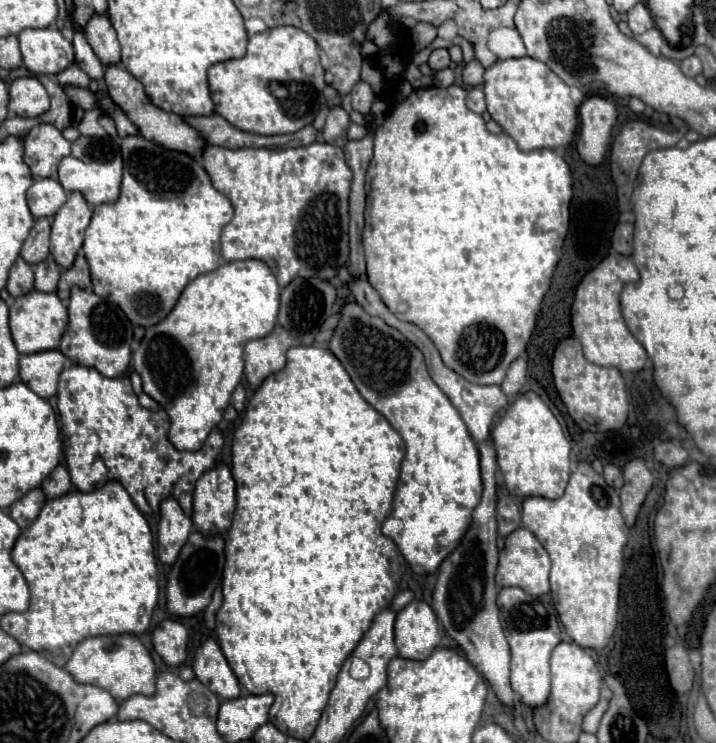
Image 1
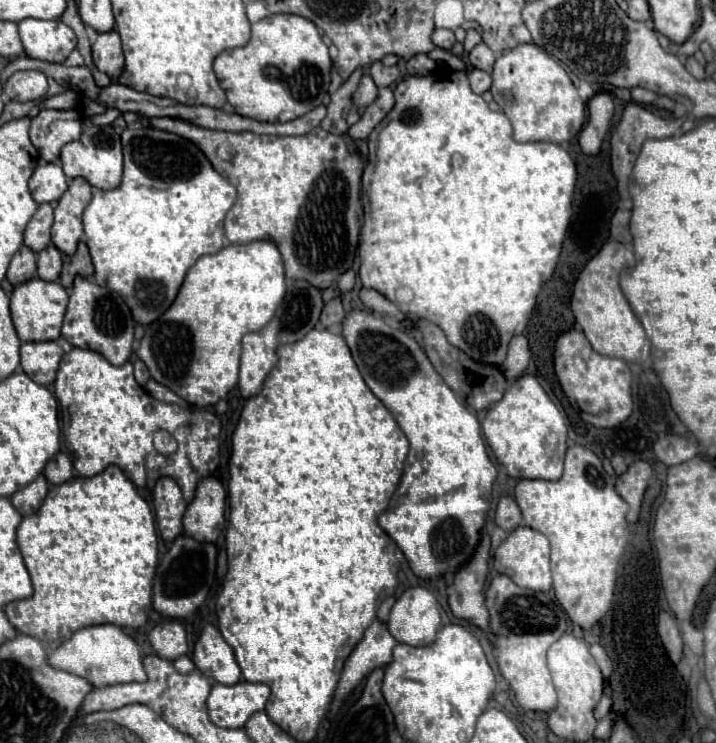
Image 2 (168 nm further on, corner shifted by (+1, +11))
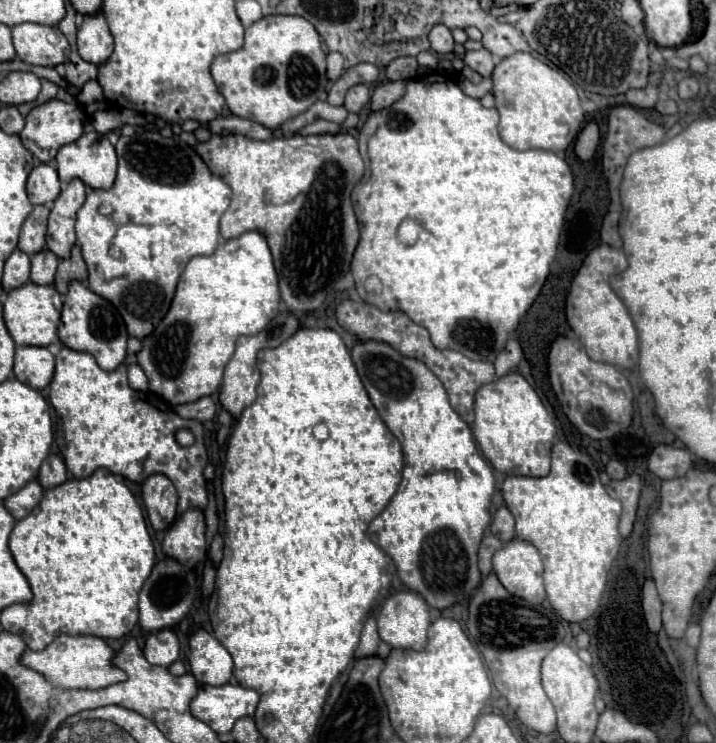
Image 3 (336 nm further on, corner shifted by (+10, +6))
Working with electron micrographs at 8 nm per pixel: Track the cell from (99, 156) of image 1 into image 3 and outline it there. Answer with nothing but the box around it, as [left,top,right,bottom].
[56,132,116,188]

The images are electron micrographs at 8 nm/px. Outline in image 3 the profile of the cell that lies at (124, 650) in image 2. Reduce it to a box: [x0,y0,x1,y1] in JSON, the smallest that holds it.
[20,634,126,688]

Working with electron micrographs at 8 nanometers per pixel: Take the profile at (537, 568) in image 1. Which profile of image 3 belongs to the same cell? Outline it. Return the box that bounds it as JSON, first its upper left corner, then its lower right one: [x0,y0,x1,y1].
[494,540,544,602]

